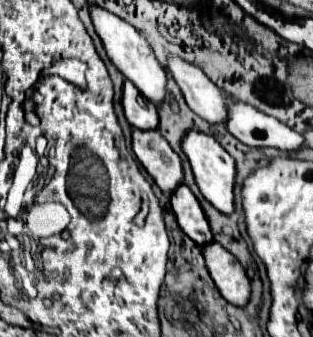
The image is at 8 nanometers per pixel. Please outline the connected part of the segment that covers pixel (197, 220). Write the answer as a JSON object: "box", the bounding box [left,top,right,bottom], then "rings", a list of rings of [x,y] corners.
{"box":[172,184,214,246],"rings":[[[182,184],[180,190],[176,190],[172,194],[172,210],[174,210],[184,234],[188,234],[198,246],[206,246],[210,242],[214,242],[208,220],[202,212],[202,206],[186,184]]]}

